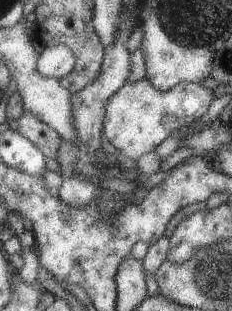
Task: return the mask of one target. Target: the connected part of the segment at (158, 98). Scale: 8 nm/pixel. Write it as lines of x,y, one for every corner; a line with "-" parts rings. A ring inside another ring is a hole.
147,77
137,82
126,82
126,85
119,89
107,103
104,134
122,155
137,160
145,153
154,152
163,141
166,141
166,138
169,138
174,131
178,131
180,127
198,121
210,109
212,101
214,101
214,91
205,88
198,82
180,82
169,90
159,90

